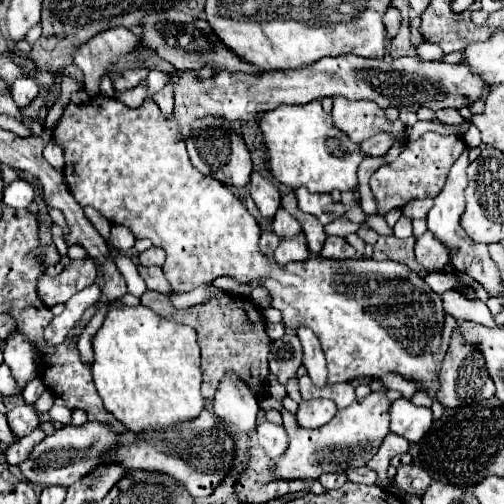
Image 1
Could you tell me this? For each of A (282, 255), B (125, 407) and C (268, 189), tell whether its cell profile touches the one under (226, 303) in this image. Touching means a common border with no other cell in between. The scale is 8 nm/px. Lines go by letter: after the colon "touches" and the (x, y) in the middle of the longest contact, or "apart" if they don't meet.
A: apart
B: touches (196, 341)
C: apart

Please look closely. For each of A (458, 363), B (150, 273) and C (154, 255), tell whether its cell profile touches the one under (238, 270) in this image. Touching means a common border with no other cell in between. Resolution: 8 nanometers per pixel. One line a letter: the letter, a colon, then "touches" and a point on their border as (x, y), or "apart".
A: touches (439, 377)
B: touches (166, 279)
C: touches (164, 251)

